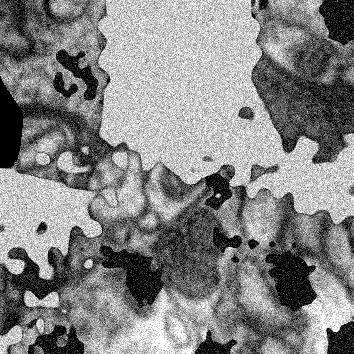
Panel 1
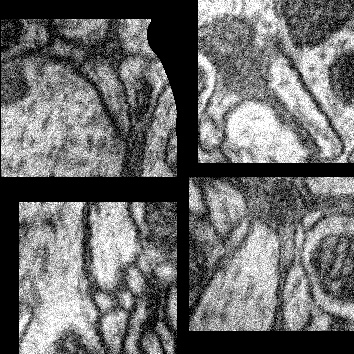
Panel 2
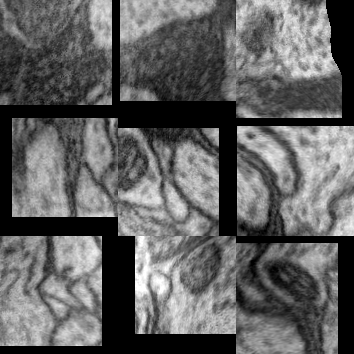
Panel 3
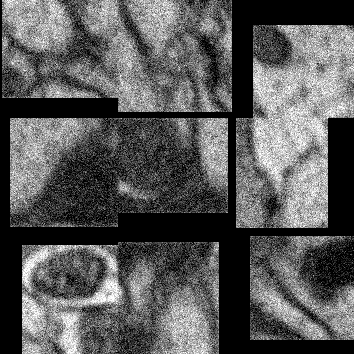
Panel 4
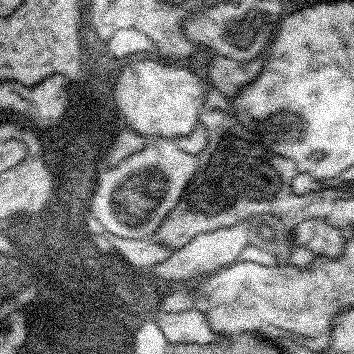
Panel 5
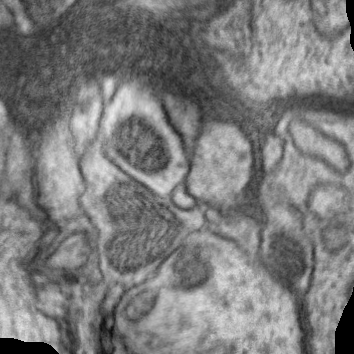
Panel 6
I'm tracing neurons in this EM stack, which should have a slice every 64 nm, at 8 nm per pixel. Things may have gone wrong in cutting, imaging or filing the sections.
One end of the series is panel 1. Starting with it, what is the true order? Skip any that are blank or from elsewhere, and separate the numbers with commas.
1, 6, 5, 3, 4, 2

